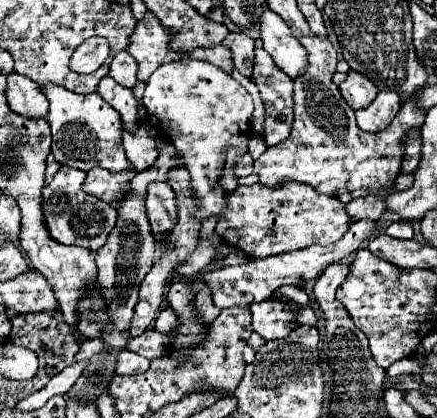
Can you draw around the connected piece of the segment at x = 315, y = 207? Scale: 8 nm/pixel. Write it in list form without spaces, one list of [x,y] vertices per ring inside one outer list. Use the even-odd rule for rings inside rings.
[[[289,182],[281,188],[265,188],[263,184],[239,186],[233,196],[229,196],[229,208],[225,216],[217,222],[217,236],[247,254],[249,258],[265,258],[283,252],[303,250],[311,244],[327,246],[337,242],[349,228],[349,218],[345,214],[343,202],[339,198],[321,196],[309,188],[309,184]]]

